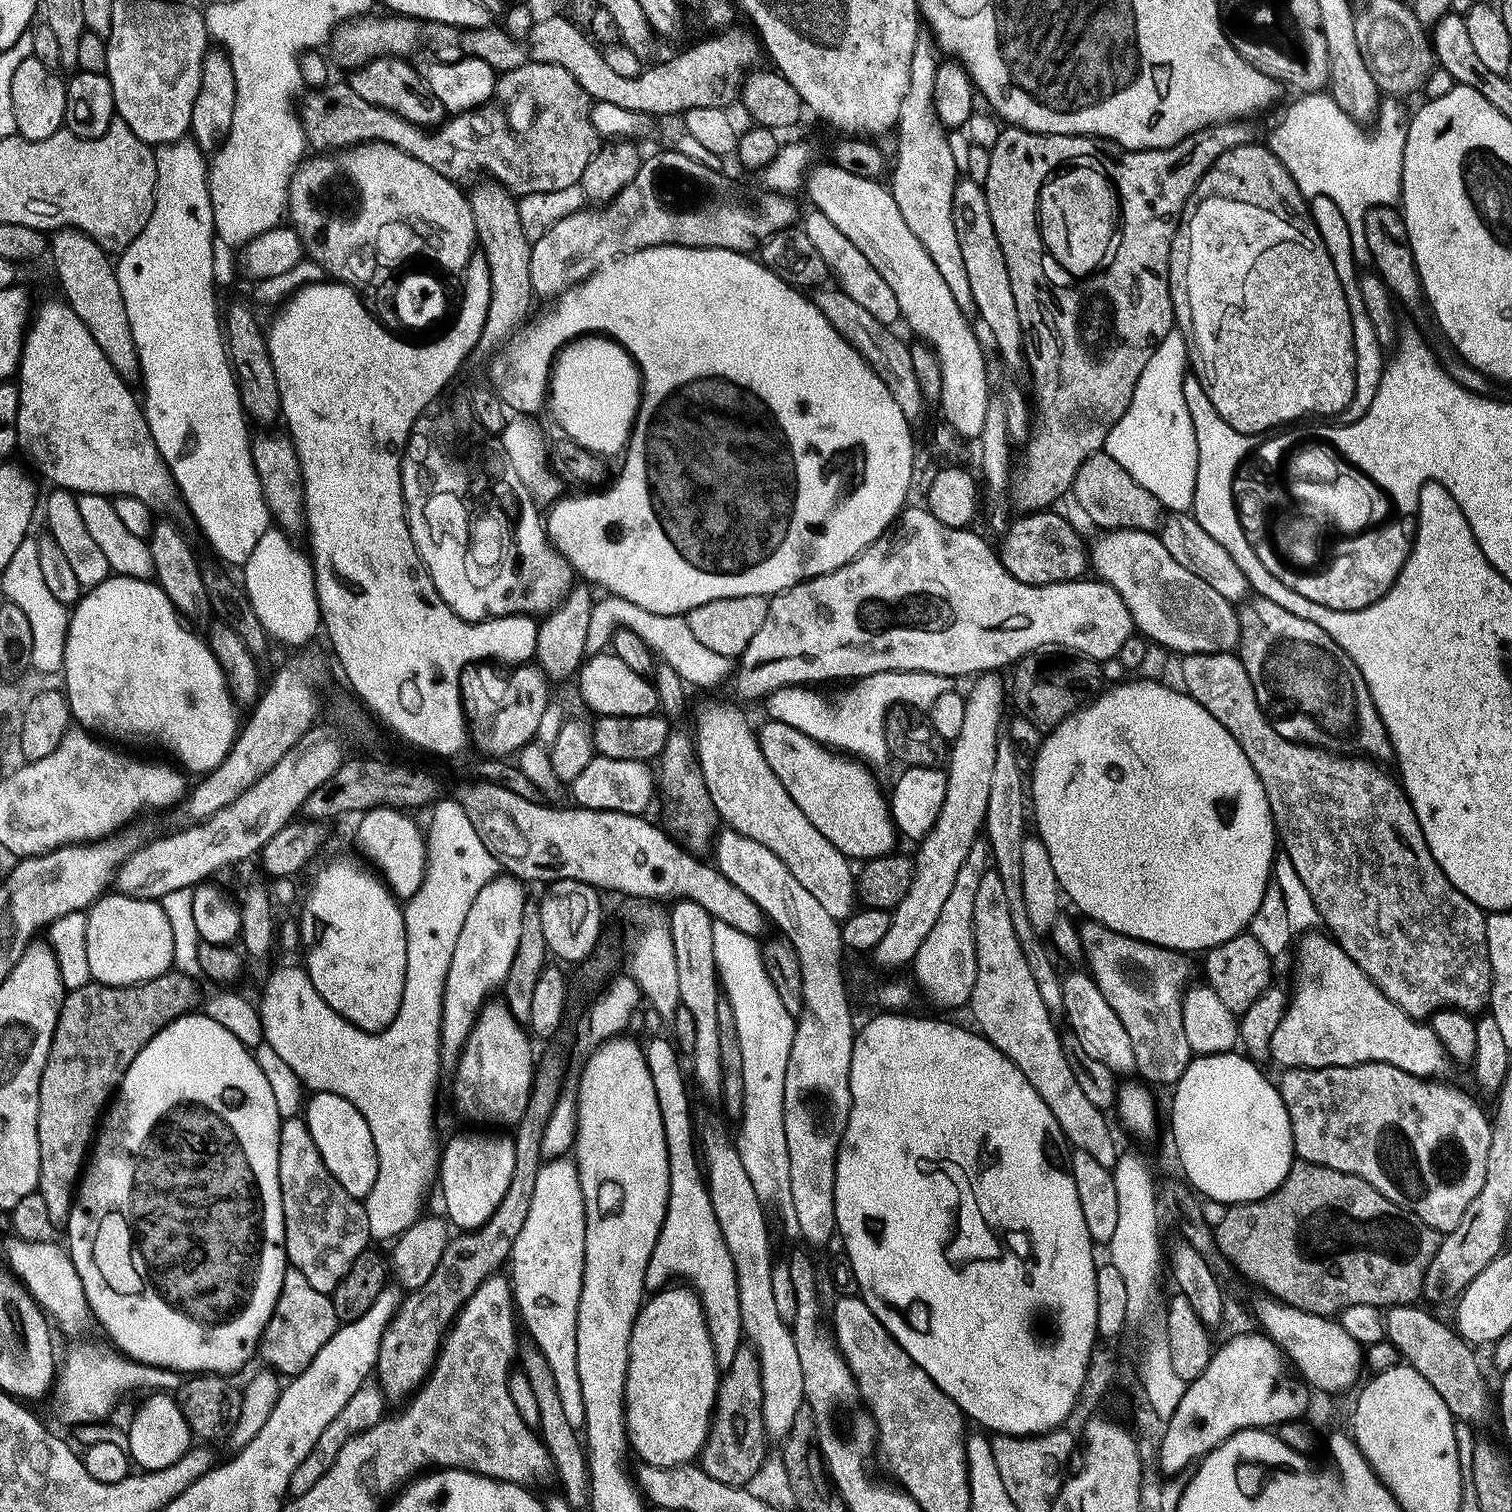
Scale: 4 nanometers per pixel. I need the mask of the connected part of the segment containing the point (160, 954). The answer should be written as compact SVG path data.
M105 894L87 909L86 915L88 921L86 922L86 958L90 961L90 974L93 981L97 984L109 984L110 986L122 987L123 984L140 984L144 980L150 978L158 978L163 972L169 971L173 965L172 962L172 926L168 922L170 920L169 913L164 911L163 903L155 900L139 900L138 898L130 898L129 896L122 896L119 894Z

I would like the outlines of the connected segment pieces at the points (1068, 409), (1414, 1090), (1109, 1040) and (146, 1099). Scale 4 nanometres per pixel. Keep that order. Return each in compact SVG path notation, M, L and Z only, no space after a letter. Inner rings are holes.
M1237 118L1235 120L1229 120L1222 124L1212 124L1208 128L1203 128L1198 130L1194 134L1190 134L1186 138L1182 138L1180 142L1176 145L1172 145L1169 148L1164 149L1138 149L1136 151L1127 151L1121 147L1117 147L1116 144L1109 140L1097 139L1094 136L1071 136L1070 134L1046 134L1046 133L1032 133L1027 132L1027 130L1022 128L1017 128L1013 126L1001 127L1000 133L998 134L998 142L994 144L992 149L990 149L990 171L986 174L986 182L982 186L986 196L986 203L990 210L990 219L994 224L994 231L998 236L998 243L1002 246L1002 254L1005 255L1006 268L1010 274L1010 285L1014 292L1015 305L1018 308L1018 318L1020 320L1021 329L1023 330L1023 348L1028 361L1028 369L1030 380L1034 382L1034 396L1032 392L1032 398L1034 401L1035 416L1034 416L1034 427L1031 429L1031 435L1025 445L1024 451L1024 468L1017 467L1013 471L1012 479L1010 481L1010 500L1013 505L1014 503L1020 507L1019 511L1021 513L1027 514L1030 512L1039 512L1041 510L1048 510L1053 507L1052 504L1055 500L1060 500L1065 495L1066 497L1072 491L1072 483L1074 478L1077 476L1077 472L1082 466L1082 462L1086 462L1086 458L1091 456L1093 452L1098 452L1103 449L1104 439L1109 436L1110 430L1118 422L1118 418L1122 418L1122 414L1128 408L1128 403L1132 400L1132 395L1136 389L1136 383L1138 378L1142 374L1142 370L1146 366L1146 362L1150 362L1150 354L1154 354L1154 350L1158 346L1158 342L1162 342L1162 338L1166 338L1166 334L1173 331L1174 315L1171 304L1171 294L1170 294L1170 282L1168 281L1168 271L1170 270L1170 254L1171 246L1175 240L1176 231L1179 229L1181 217L1185 214L1185 208L1189 202L1189 197L1192 193L1201 187L1201 184L1210 170L1214 162L1218 162L1218 158L1222 158L1222 154L1226 154L1230 149L1237 148L1239 144L1249 143L1253 139L1252 128L1248 125L1249 121L1244 118Z
M1370 1061L1369 1064L1351 1064L1350 1066L1338 1066L1337 1068L1284 1068L1281 1071L1280 1080L1278 1079L1278 1087L1280 1097L1286 1106L1286 1114L1290 1118L1290 1126L1292 1127L1292 1147L1295 1155L1302 1160L1309 1160L1318 1166L1330 1166L1334 1170L1342 1170L1346 1174L1354 1174L1358 1178L1362 1178L1366 1182L1370 1182L1370 1186L1374 1186L1374 1190L1378 1190L1386 1198L1390 1198L1390 1202L1394 1202L1398 1206L1402 1206L1406 1210L1413 1212L1418 1218L1422 1218L1422 1222L1426 1222L1426 1226L1430 1226L1435 1232L1447 1234L1454 1230L1454 1226L1458 1226L1458 1222L1462 1222L1462 1214L1466 1214L1466 1206L1470 1206L1470 1202L1474 1202L1474 1198L1478 1195L1478 1190L1482 1190L1482 1182L1486 1182L1486 1154L1490 1154L1490 1142L1492 1141L1492 1125L1490 1116L1483 1112L1466 1093L1460 1088L1451 1088L1448 1084L1440 1084L1439 1079L1425 1078L1408 1074L1406 1070L1398 1070L1398 1066L1390 1066L1387 1062Z
M1087 971L1072 972L1061 979L1063 1015L1068 1015L1071 1035L1078 1038L1082 1050L1090 1054L1090 1058L1098 1058L1102 1066L1110 1066L1110 1070L1117 1074L1136 1072L1134 1046L1130 1046L1130 1034L1126 1034L1126 1026L1118 1022L1118 1014L1110 1010L1110 1002L1100 993L1100 987Z
M204 1015L204 1036L172 1036L172 1048L158 1048L158 1060L135 1057L134 1062L130 1062L130 1070L126 1070L112 1100L116 1108L109 1103L94 1137L69 1211L66 1249L74 1262L74 1270L78 1270L78 1278L82 1278L82 1290L93 1321L104 1327L105 1334L123 1355L138 1364L153 1364L181 1374L236 1372L251 1356L257 1355L260 1336L274 1314L284 1272L290 1267L284 1245L282 1190L278 1182L278 1134L282 1113L263 1066L252 1056L255 1055L242 1046L230 1030Z

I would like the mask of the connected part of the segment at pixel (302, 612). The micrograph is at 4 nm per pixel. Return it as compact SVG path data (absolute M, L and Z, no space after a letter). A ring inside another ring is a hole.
M269 526L266 534L258 538L258 546L254 546L250 558L242 565L244 572L242 584L245 589L254 588L257 597L251 599L252 606L268 634L273 637L276 635L284 644L304 644L322 628L320 607L316 597L316 577L312 575L311 559L303 551L298 552L287 539L291 540L279 527Z

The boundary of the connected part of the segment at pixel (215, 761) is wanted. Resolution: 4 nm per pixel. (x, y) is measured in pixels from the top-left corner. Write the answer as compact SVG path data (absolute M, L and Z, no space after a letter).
M111 575L98 586L89 589L78 600L69 615L67 640L64 643L64 693L68 700L69 713L71 717L84 729L104 735L114 736L126 742L131 738L138 738L146 744L156 744L170 752L178 760L181 767L189 773L211 772L224 761L233 742L239 735L240 717L238 718L239 707L234 701L224 674L216 657L210 647L200 637L194 636L182 623L181 617L176 608L170 602L160 585L155 581L134 579L129 576Z

